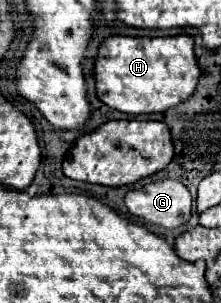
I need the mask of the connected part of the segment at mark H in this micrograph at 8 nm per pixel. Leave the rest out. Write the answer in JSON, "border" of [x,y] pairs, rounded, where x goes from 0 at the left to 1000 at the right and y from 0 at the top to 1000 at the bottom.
{"border":[[[851,112],[751,125],[498,119],[434,198],[443,323],[570,376],[751,370],[878,310],[905,251],[914,231],[878,172],[878,125]]]}

